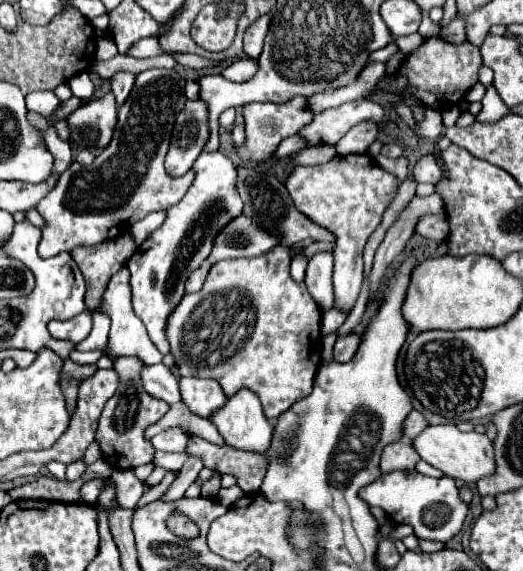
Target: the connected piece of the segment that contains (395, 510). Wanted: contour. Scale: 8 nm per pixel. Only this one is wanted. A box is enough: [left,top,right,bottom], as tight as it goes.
[359,472,469,544]

